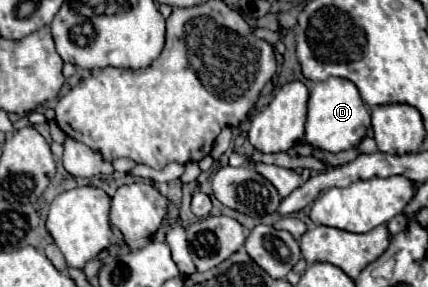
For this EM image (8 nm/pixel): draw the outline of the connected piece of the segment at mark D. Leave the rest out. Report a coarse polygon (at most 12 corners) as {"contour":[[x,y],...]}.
{"contour":[[351,80],[309,90],[305,138],[351,150],[371,126]]}

